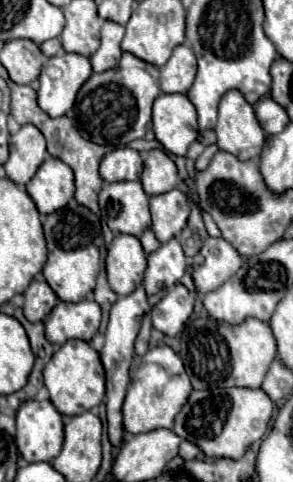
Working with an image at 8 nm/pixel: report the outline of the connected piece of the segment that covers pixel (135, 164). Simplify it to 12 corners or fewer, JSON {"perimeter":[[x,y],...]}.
{"perimeter":[[116,148],[100,164],[106,182],[138,180],[138,150]]}

